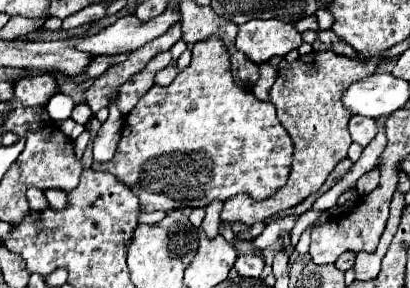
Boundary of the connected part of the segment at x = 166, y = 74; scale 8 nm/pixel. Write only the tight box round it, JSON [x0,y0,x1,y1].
[156,61,180,85]

